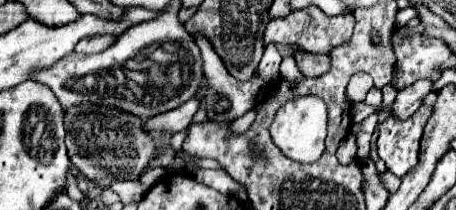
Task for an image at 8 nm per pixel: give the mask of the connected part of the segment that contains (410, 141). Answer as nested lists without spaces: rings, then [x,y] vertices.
[[[422,105],[406,121],[388,117],[380,125],[378,157],[386,163],[386,169],[396,177],[404,177],[418,163],[420,137],[430,115],[432,107]]]

